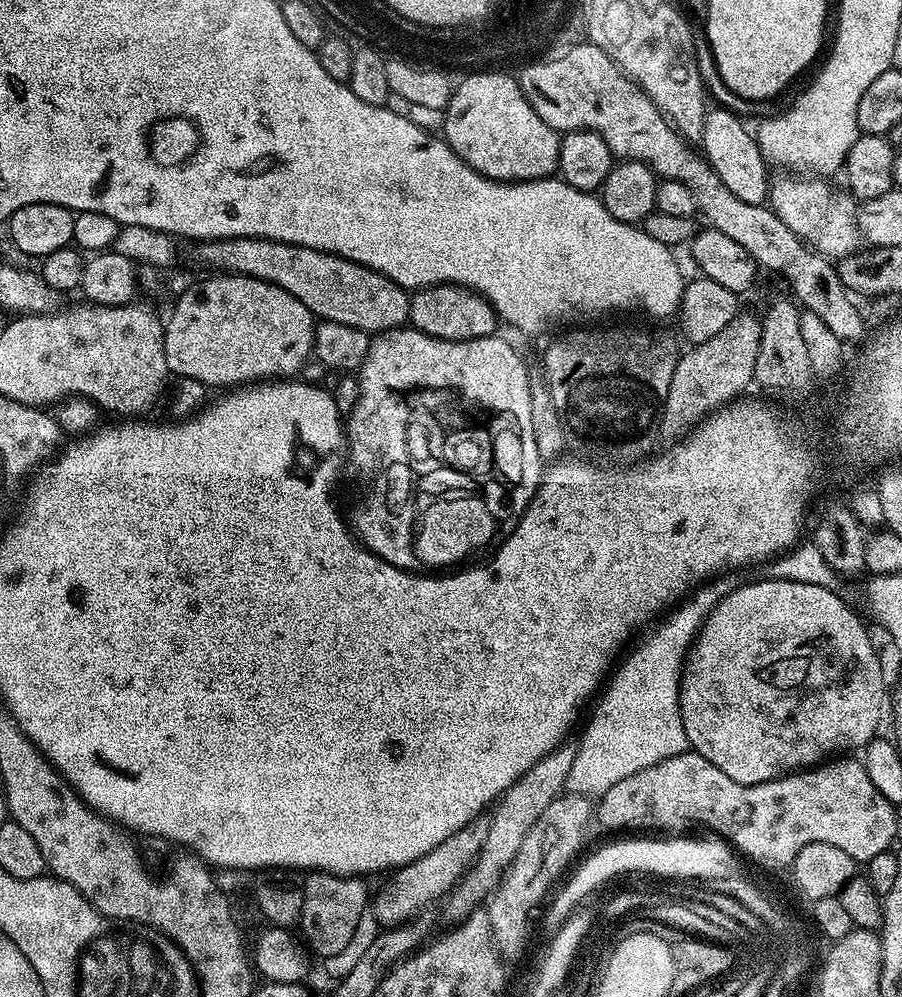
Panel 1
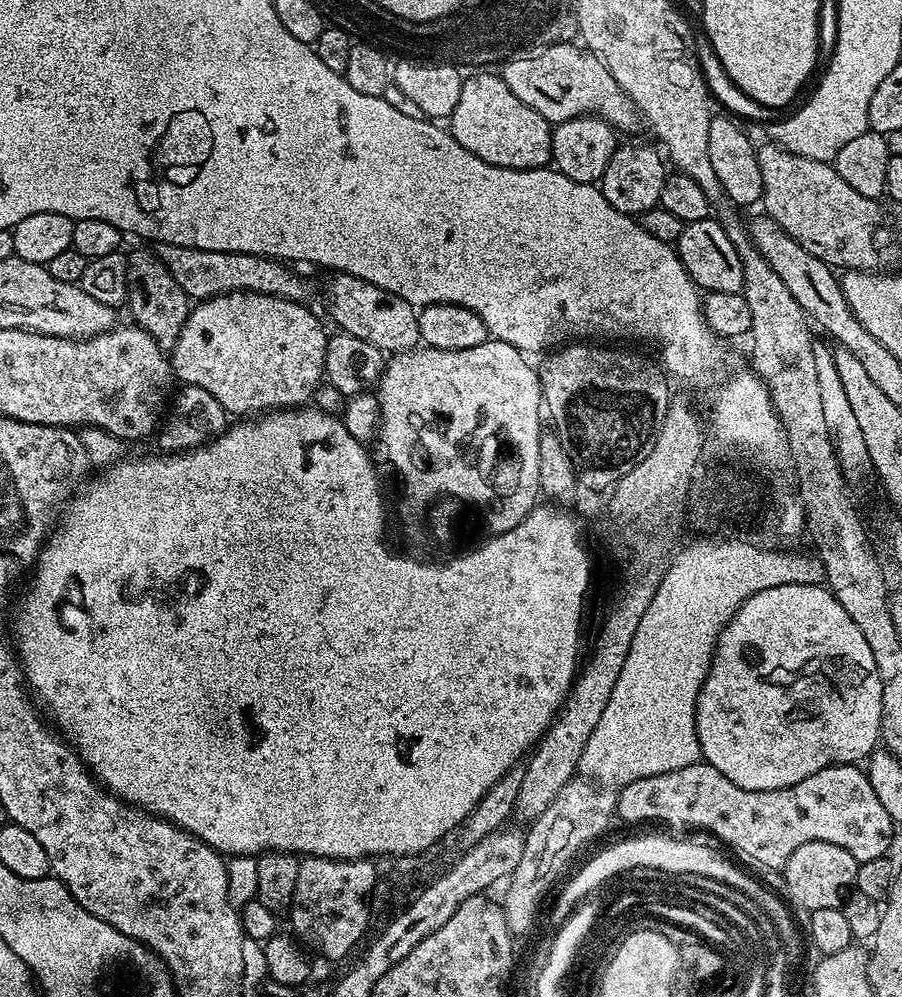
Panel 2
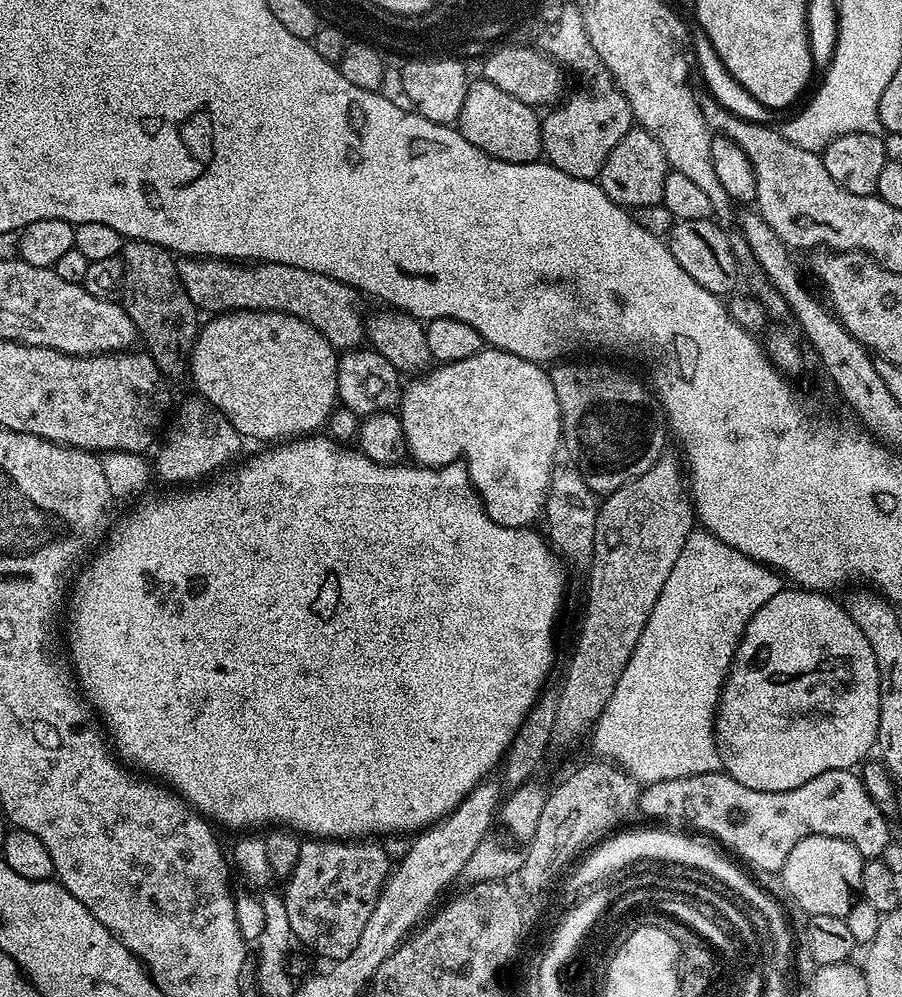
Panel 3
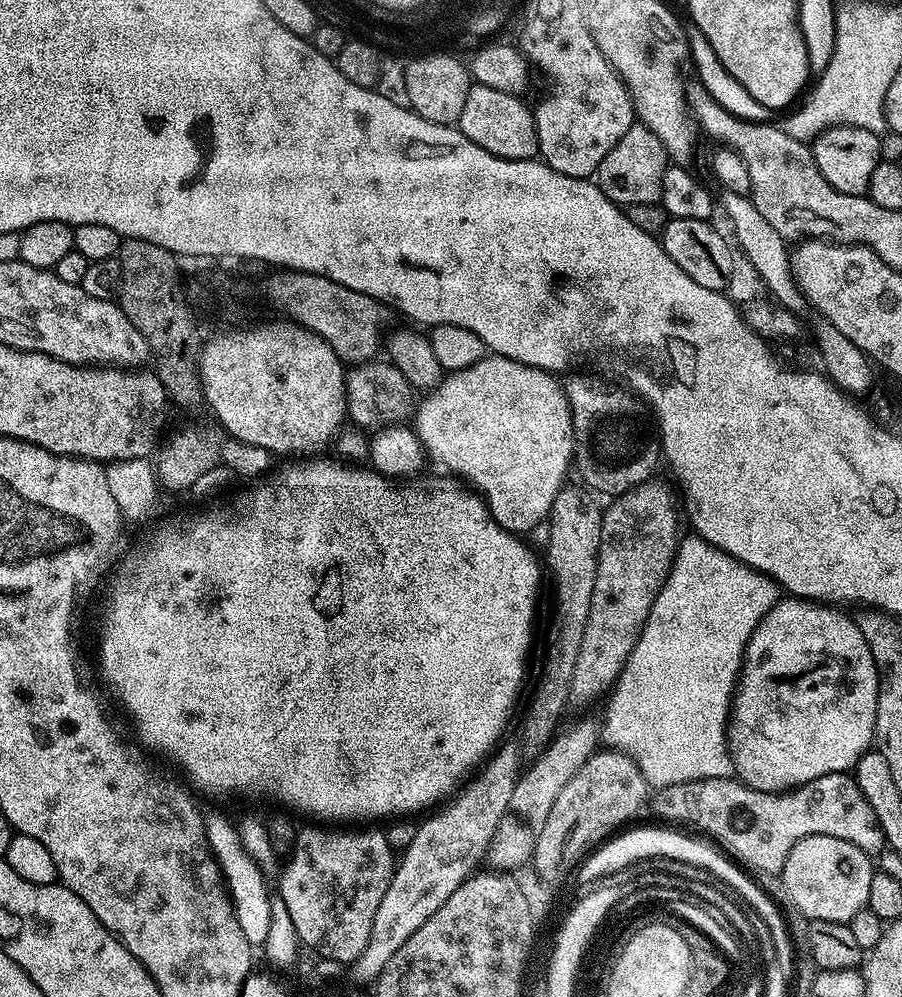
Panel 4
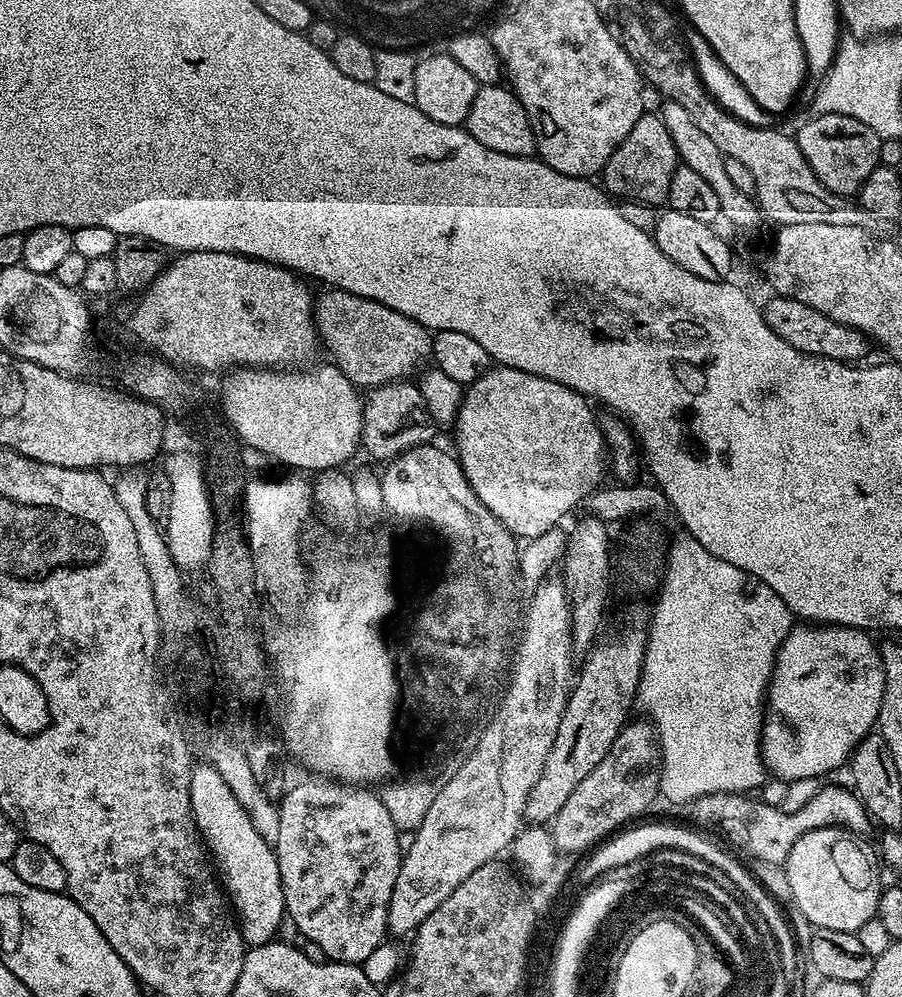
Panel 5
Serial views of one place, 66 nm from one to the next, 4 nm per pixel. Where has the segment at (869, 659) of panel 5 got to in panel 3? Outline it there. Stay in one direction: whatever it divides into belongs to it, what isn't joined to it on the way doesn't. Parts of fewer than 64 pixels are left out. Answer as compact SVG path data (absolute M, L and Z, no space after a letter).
M781 590L750 618L744 636L736 648L736 656L732 659L732 668L720 691L720 706L716 709L716 746L720 753L723 771L732 776L742 786L750 786L750 790L766 790L781 792L794 790L802 786L802 782L810 782L810 778L818 778L818 774L826 774L826 770L855 769L865 759L868 751L876 748L878 734L878 710L880 709L880 679L878 666L874 662L874 650L870 650L870 642L866 642L862 630L854 626L854 618L850 618L847 607L843 603L835 604L831 595L823 592L807 590Z

